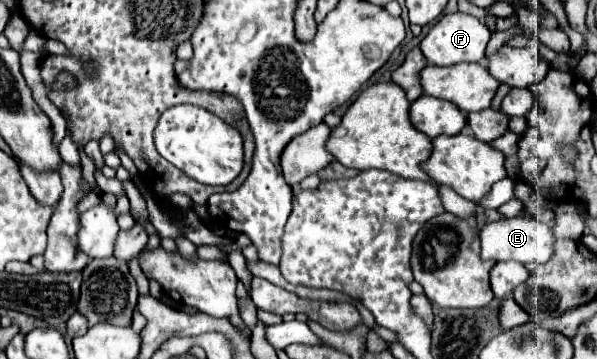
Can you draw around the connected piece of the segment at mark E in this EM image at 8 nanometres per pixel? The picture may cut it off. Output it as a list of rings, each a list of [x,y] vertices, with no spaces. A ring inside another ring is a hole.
[[[516,216],[516,218],[502,218],[498,222],[490,222],[480,232],[482,240],[482,258],[486,260],[516,260],[522,264],[530,262],[548,262],[554,256],[554,234],[552,226],[538,222],[532,216]]]

